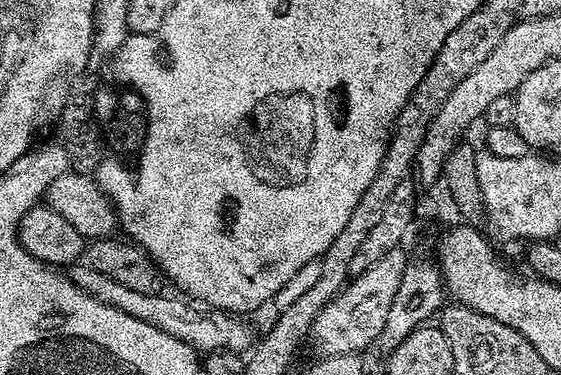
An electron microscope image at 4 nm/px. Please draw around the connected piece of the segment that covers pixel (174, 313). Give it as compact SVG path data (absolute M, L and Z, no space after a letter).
M77 262L67 269L68 279L74 281L81 290L90 294L90 298L98 298L98 302L114 306L122 310L122 314L130 314L130 318L138 318L138 322L146 322L154 326L154 330L162 330L162 334L170 334L200 354L214 352L235 352L244 354L253 347L252 332L243 324L243 319L219 310L201 310L193 306L187 299L175 300L169 294L138 294L138 290L129 290L120 282L114 282L106 274L94 270L87 262Z

